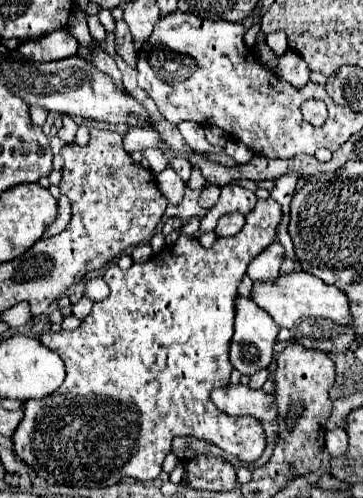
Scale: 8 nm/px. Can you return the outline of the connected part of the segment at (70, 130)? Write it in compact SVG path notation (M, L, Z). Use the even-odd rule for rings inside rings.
M62 115L62 121L64 121L64 125L62 125L62 129L58 131L58 137L60 137L60 139L64 139L66 143L72 143L72 141L74 141L74 135L76 135L78 125L74 123L74 119L72 119L70 115Z

